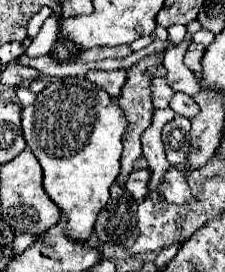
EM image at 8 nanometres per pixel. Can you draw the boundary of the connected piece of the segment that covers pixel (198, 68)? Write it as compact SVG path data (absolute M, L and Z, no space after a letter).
M192 43L184 55L184 63L186 67L194 73L194 75L200 75L202 73L202 65L200 65L200 59L204 55L206 47L204 45L198 45L198 43Z

